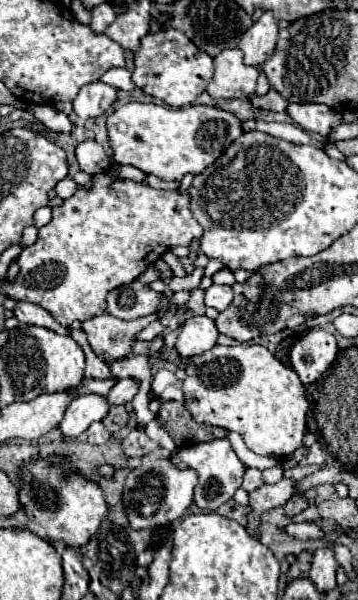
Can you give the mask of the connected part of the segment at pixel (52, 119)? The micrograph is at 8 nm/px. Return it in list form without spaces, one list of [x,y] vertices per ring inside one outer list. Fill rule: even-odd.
[[[34,105],[34,107],[30,107],[30,111],[32,111],[50,131],[70,133],[70,129],[72,129],[72,123],[70,123],[68,115],[62,113],[60,109],[54,109],[54,107],[50,107],[50,105]]]

